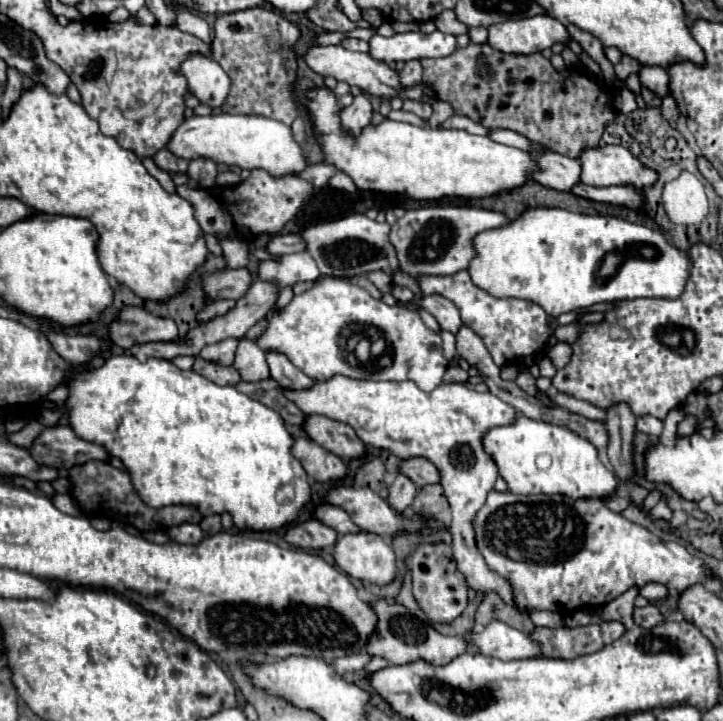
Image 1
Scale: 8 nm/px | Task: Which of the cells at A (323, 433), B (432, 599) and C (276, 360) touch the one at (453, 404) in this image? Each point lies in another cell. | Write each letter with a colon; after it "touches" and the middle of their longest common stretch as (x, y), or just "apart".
A: touches (341, 421)
B: touches (458, 569)
C: touches (300, 389)

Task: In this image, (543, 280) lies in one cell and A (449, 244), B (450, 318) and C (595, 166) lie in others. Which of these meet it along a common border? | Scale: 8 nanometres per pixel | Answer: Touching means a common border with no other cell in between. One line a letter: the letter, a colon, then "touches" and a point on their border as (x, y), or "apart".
A: touches (492, 229)
B: apart
C: apart

